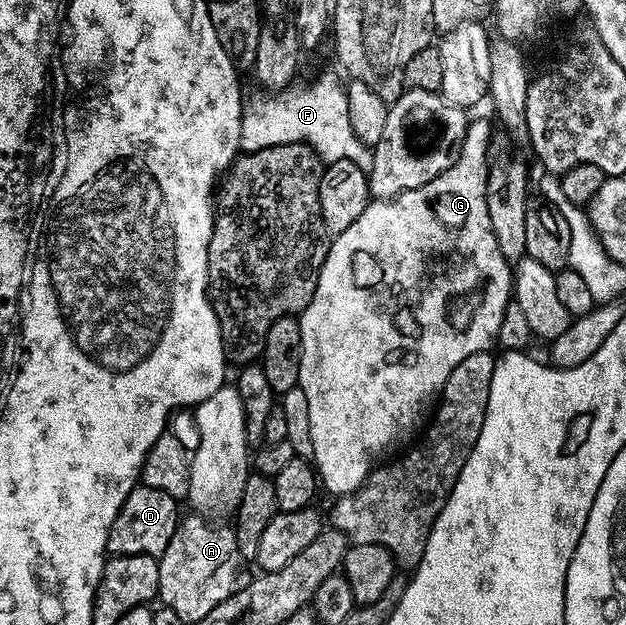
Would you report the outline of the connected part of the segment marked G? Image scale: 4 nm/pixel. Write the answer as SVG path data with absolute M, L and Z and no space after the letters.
M473 119L466 130L462 150L454 166L450 166L450 170L426 182L426 186L416 188L412 192L404 192L395 200L373 199L366 206L366 210L362 210L358 222L353 222L347 230L342 230L342 234L329 243L328 257L318 274L318 286L314 290L314 298L298 317L302 330L302 358L298 387L302 390L302 394L306 394L306 402L310 405L311 459L314 461L323 491L325 488L326 491L333 492L333 497L352 495L363 486L364 481L372 475L381 461L407 449L421 435L430 416L428 403L431 400L433 403L444 391L444 383L446 378L450 378L454 366L458 366L462 358L470 358L470 354L489 351L493 347L491 344L500 336L504 315L507 314L508 304L510 308L510 301L514 296L514 272L494 238L494 230L490 226L490 210L486 206L486 182L490 149L493 144L491 126L484 120Z

